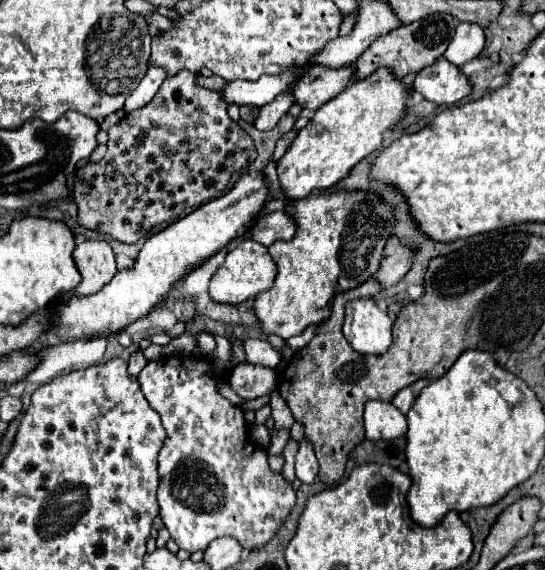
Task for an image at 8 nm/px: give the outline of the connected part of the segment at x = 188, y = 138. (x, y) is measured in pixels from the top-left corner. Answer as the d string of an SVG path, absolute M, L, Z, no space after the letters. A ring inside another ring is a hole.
M182 70L182 74L174 74L174 78L168 76L168 78L162 82L162 86L160 86L160 90L156 92L156 96L154 96L146 106L142 106L142 108L138 108L138 110L126 114L116 126L112 126L112 128L108 130L108 144L106 144L108 150L106 150L106 156L104 156L100 162L88 162L84 168L80 168L80 170L76 172L76 176L74 176L74 200L76 200L76 206L78 206L78 224L80 224L82 228L86 228L86 230L96 230L96 232L108 234L108 236L112 236L112 238L118 240L118 242L134 244L134 242L146 238L146 236L148 236L148 230L150 230L152 226L162 224L162 222L172 222L172 220L176 220L176 218L182 214L184 208L196 208L196 206L200 206L200 204L204 204L206 200L210 200L212 196L214 196L214 198L222 196L222 194L228 190L228 182L232 180L232 174L238 172L238 170L242 170L242 168L246 168L248 164L252 164L252 162L256 160L256 150L254 150L252 138L240 128L240 124L236 124L236 122L228 116L226 108L228 108L228 106L226 106L226 102L222 102L222 92L218 92L218 90L208 90L208 88L198 86L198 74L186 74L186 70ZM154 170L166 170L166 172L168 172L168 174L166 174L168 180L162 182L162 186L160 186L158 190L156 190L156 186L152 186L152 184L154 184L154 180L152 180L152 172L154 172Z

